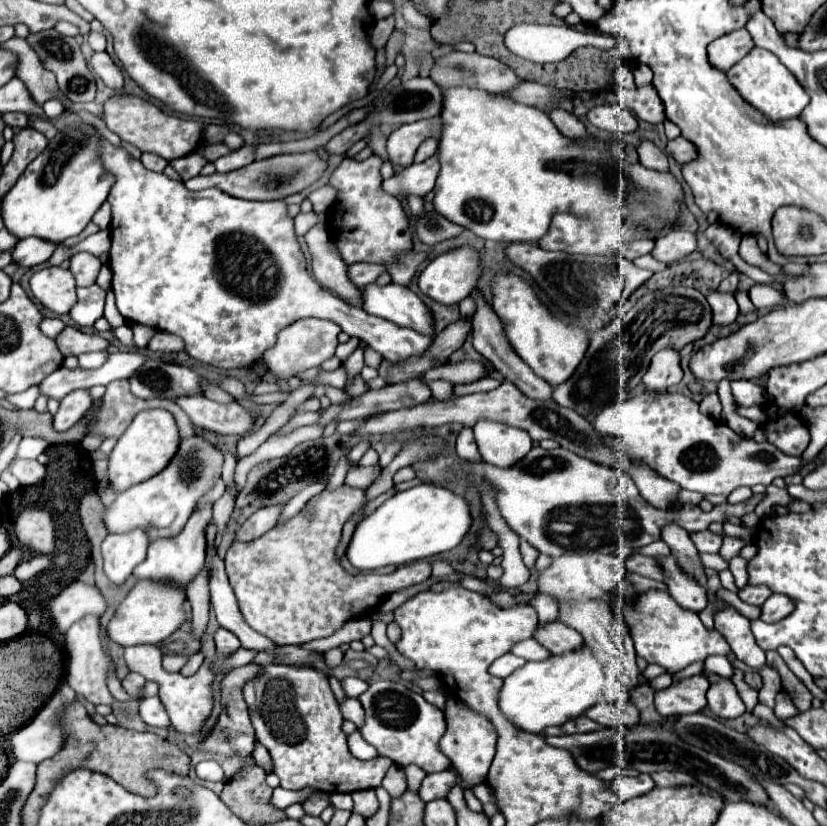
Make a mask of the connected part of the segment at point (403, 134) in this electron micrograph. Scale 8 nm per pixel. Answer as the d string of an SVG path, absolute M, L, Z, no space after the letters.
M428 118L428 120L418 120L412 124L402 124L398 130L394 130L388 136L388 142L386 142L390 162L398 166L410 166L414 162L414 154L420 142L426 140L428 136L438 136L440 128L442 128L440 118Z

